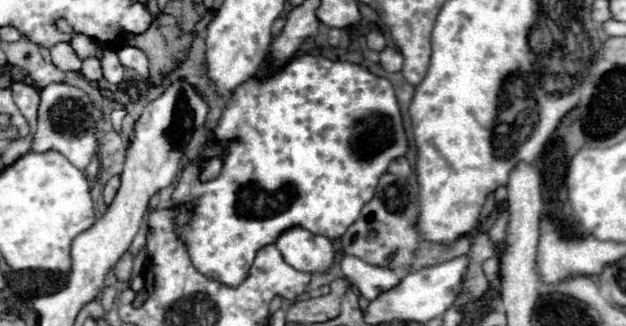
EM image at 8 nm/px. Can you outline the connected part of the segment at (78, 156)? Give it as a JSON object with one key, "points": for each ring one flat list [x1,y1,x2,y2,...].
{"points":[[52,83,40,93,38,107,38,129,32,139,30,151,58,151,74,167,84,169,96,149,96,127,102,119,102,111,94,107,90,97,68,83]]}

